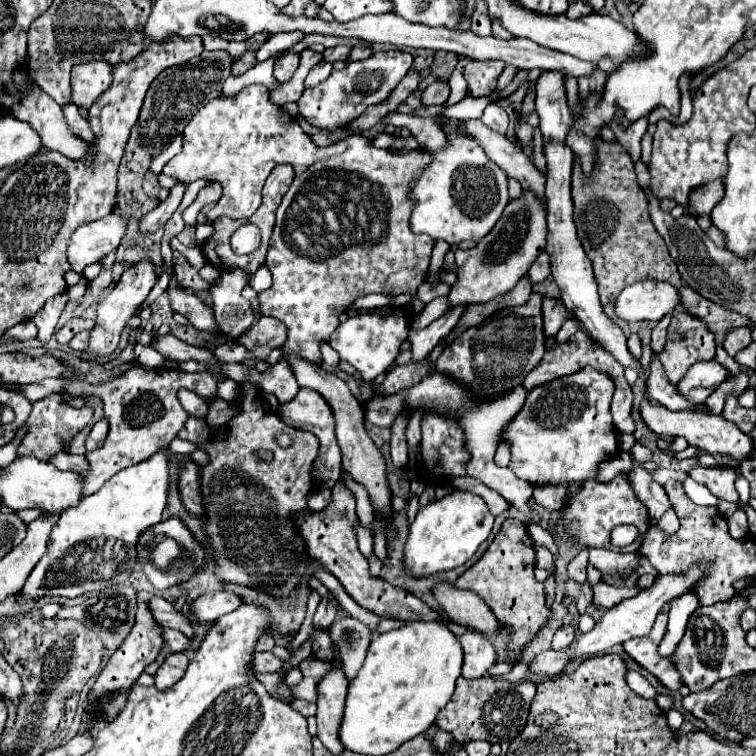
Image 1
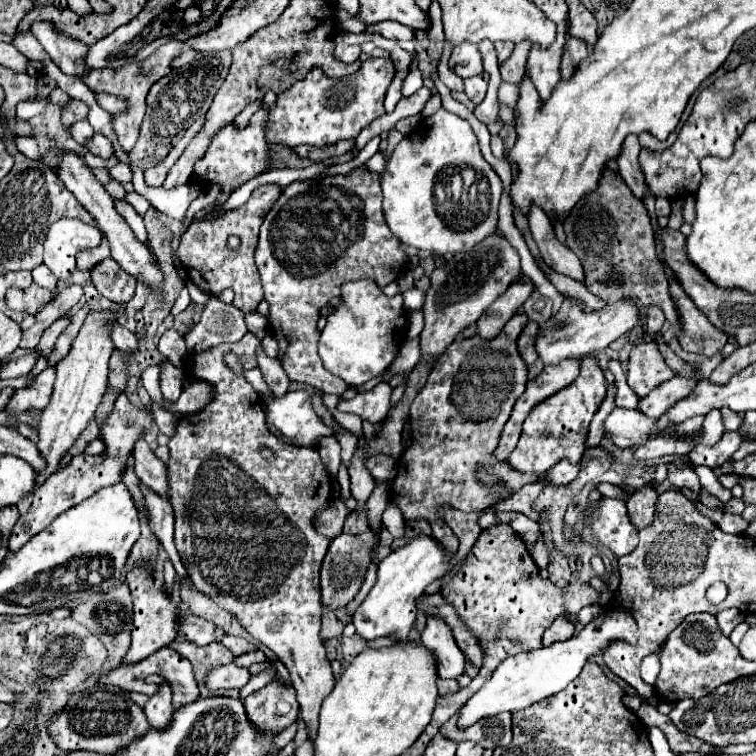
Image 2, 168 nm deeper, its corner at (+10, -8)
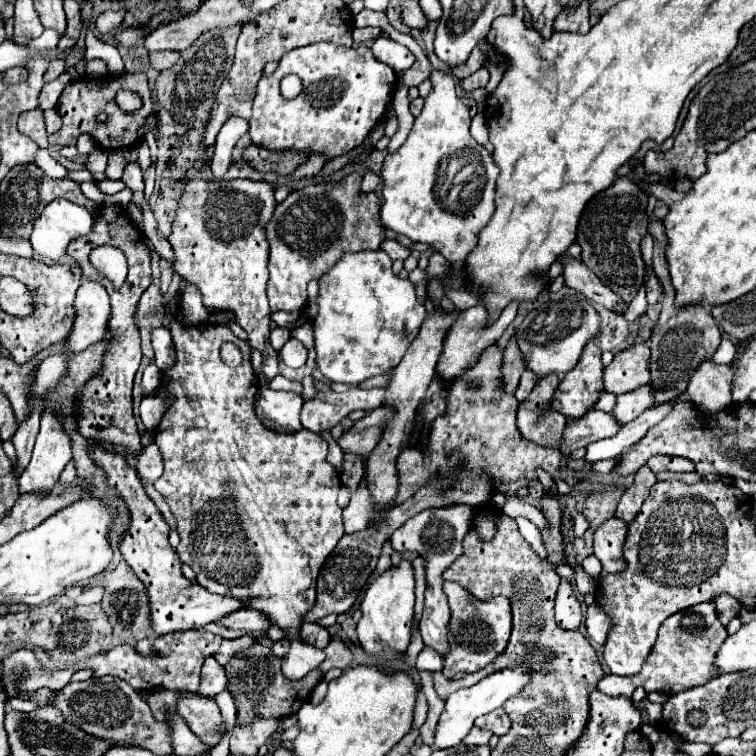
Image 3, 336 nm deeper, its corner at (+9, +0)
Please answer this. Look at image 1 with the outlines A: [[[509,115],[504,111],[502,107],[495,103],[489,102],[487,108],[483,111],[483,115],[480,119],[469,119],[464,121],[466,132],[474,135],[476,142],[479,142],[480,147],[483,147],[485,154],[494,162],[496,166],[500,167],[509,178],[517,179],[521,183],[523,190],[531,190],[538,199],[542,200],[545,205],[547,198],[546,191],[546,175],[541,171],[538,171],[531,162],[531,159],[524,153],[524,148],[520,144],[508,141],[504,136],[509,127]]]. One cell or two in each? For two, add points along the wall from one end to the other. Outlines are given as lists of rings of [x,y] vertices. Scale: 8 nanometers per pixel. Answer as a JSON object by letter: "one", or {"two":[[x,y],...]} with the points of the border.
{"A":{"two":[[480,119],[488,128],[503,134]]}}

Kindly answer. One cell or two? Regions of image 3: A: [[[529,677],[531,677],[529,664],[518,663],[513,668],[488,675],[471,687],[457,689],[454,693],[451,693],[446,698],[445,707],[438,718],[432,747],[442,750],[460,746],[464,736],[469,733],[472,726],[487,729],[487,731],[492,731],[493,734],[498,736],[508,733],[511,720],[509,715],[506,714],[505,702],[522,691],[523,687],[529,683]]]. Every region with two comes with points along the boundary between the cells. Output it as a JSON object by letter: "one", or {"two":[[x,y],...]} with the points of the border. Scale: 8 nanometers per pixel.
{"A":{"two":[[503,707],[494,708],[480,715],[474,721],[475,725]]}}

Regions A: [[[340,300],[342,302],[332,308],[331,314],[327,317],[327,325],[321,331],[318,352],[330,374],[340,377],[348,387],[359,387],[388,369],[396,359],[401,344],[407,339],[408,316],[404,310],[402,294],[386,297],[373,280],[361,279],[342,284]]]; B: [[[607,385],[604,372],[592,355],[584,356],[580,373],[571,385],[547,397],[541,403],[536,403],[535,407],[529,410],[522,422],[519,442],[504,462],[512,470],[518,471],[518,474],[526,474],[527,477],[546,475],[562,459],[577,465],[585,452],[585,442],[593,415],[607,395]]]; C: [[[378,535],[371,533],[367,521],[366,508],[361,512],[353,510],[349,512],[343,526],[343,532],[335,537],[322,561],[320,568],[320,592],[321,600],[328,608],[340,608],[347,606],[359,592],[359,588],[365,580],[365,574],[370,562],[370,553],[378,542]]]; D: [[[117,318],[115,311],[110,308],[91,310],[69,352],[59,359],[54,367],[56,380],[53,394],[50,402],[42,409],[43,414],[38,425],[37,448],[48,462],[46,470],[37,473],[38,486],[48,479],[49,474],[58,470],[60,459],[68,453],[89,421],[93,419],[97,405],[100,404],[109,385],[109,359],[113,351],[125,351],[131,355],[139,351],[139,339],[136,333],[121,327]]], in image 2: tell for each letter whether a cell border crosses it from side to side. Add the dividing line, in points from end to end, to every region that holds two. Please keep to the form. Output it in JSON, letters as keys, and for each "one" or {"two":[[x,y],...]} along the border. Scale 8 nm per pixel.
{"A":"one","B":"one","C":{"two":[[370,530],[358,533],[343,532]]},"D":{"two":[[117,323],[111,327],[110,331],[110,339],[116,349]]}}

